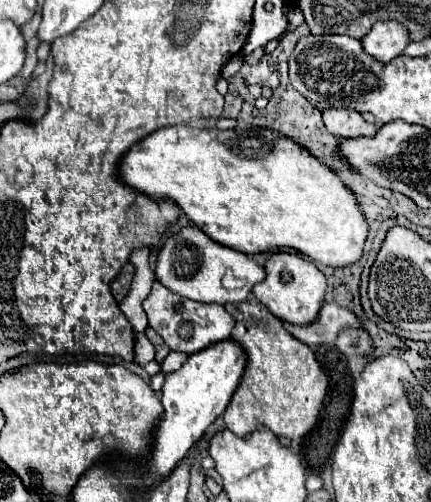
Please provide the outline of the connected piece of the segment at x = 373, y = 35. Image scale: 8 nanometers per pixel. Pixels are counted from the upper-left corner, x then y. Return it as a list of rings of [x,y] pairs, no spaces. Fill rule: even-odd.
[[[376,22],[376,26],[362,38],[362,46],[378,62],[390,62],[400,56],[410,44],[408,28],[400,22]]]

